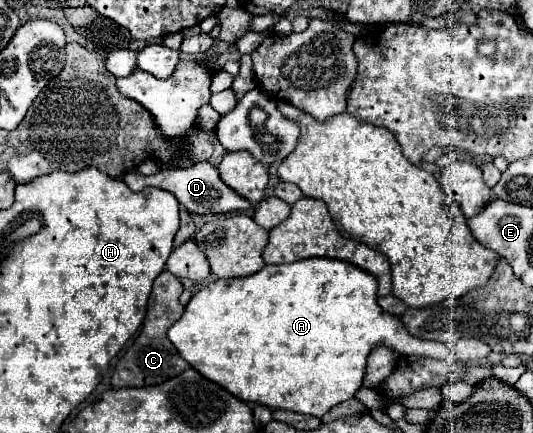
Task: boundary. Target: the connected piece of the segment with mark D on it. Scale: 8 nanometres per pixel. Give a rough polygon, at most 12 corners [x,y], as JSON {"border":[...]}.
{"border":[[210,163],[130,171],[132,191],[160,187],[190,213],[246,211]]}

